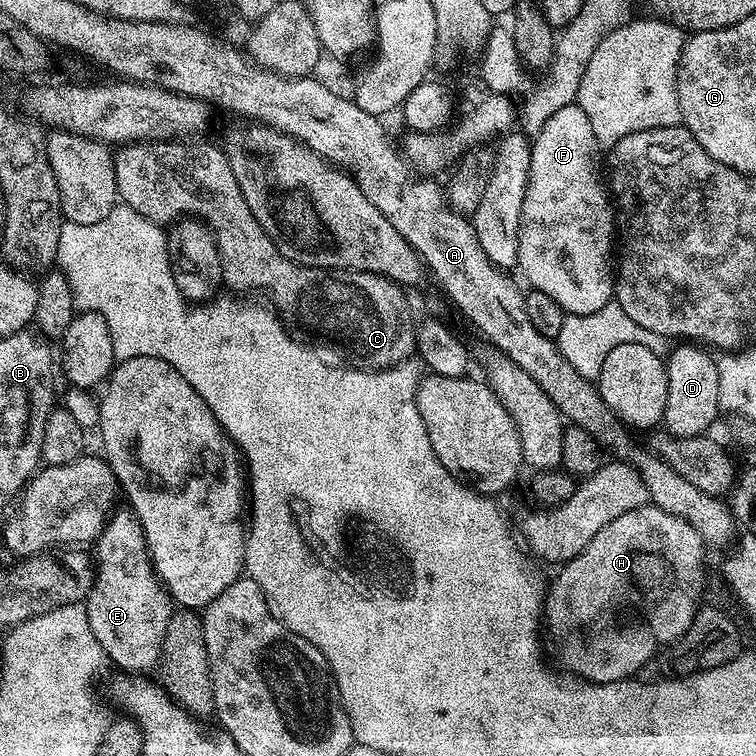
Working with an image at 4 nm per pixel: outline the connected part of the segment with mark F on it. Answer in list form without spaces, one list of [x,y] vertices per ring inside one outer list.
[[[577,103],[562,106],[558,114],[554,114],[542,126],[542,130],[531,141],[532,157],[530,158],[529,182],[522,202],[521,226],[518,234],[518,271],[529,280],[531,287],[542,294],[550,294],[558,306],[564,308],[565,313],[577,316],[578,314],[594,314],[594,310],[602,310],[602,306],[613,303],[614,300],[614,233],[616,232],[616,214],[614,201],[606,187],[605,177],[602,175],[602,149],[596,143],[594,130],[590,127],[590,118]]]

